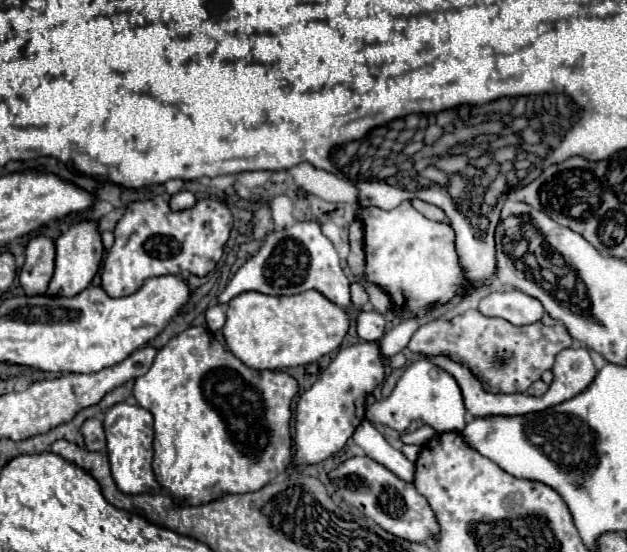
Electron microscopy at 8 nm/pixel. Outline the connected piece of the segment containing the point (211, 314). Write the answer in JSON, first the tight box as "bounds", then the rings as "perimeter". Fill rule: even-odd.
{"bounds":[206,306,226,332],"perimeter":[[[210,306],[208,310],[206,310],[206,324],[208,324],[208,328],[212,330],[212,332],[218,332],[222,326],[224,326],[224,322],[226,322],[226,316],[224,316],[224,310],[222,310],[222,306]]]}

